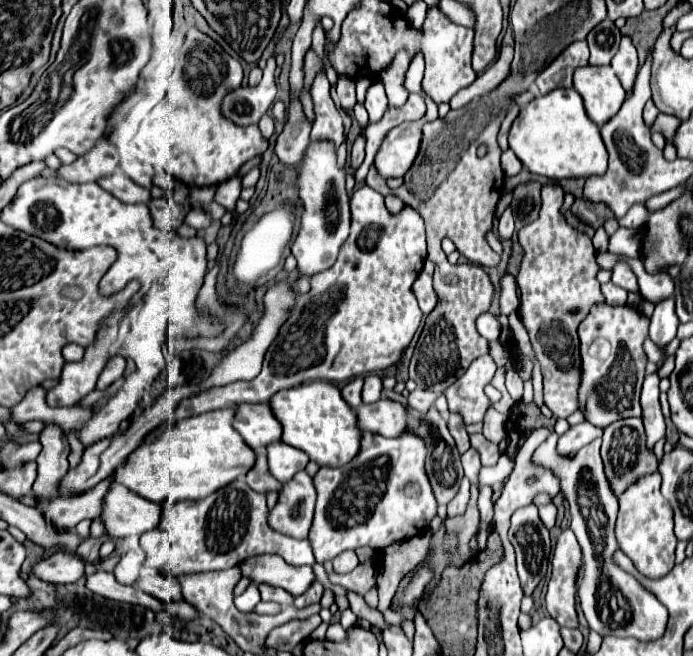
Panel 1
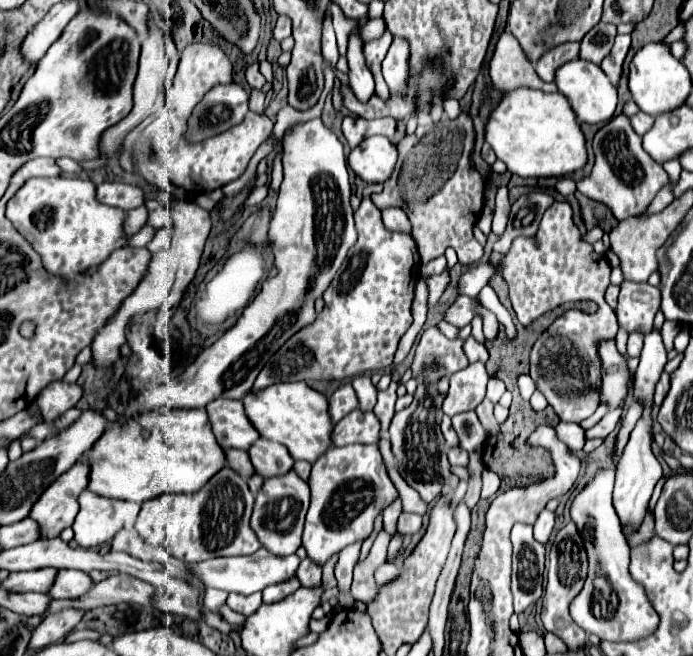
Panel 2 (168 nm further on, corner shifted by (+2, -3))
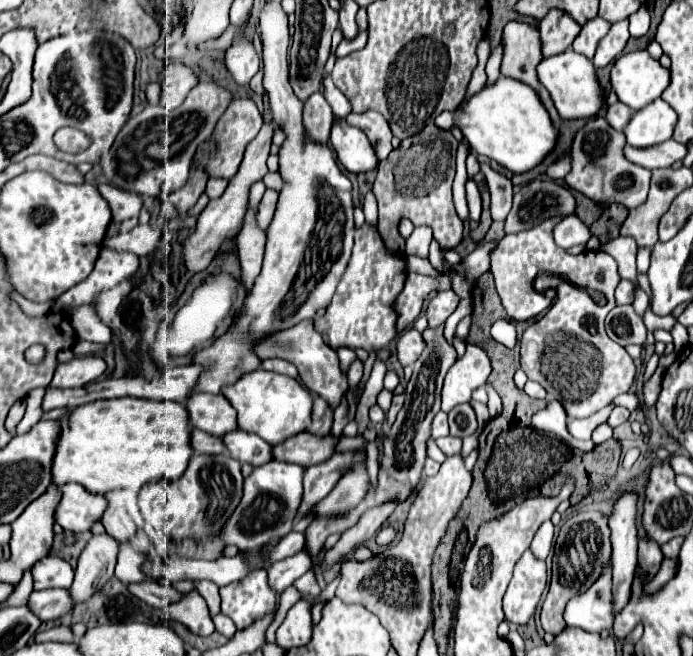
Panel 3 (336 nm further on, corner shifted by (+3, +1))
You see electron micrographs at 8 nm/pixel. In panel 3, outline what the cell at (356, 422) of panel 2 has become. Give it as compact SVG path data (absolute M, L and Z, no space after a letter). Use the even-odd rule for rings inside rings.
M296 434L294 438L288 438L288 442L282 442L282 446L274 446L274 460L292 462L300 466L314 466L318 462L322 464L336 454L336 444L338 438L332 434Z

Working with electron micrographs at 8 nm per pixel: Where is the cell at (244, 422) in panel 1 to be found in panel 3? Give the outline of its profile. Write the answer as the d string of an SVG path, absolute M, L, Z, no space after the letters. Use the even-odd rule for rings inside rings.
M196 394L194 398L188 398L186 406L190 412L190 422L198 430L220 438L238 430L236 410L222 394Z

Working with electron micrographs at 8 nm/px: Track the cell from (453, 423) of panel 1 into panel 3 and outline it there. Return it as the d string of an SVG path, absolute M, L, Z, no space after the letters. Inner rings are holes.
M438 412L434 422L432 422L432 438L442 438L448 434L448 422L446 422L446 412Z

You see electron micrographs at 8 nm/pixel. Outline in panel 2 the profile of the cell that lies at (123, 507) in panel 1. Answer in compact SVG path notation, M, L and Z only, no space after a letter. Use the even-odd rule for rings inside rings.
M85 490L79 494L79 514L73 524L77 544L81 548L93 548L111 542L121 526L133 528L139 508L135 502L111 500Z

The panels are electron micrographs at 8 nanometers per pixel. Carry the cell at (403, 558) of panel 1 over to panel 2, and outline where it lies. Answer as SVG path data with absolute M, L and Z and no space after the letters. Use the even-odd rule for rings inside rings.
M397 498L383 512L383 530L391 537L396 534L396 522L400 513L402 513L402 502L400 498Z

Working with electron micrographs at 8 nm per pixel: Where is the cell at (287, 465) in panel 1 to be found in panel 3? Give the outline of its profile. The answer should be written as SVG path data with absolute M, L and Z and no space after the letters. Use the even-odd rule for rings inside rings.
M230 432L224 436L226 448L230 450L230 456L238 462L248 462L254 468L264 466L266 462L274 460L272 450L274 446L270 442L264 442L262 438L258 438L256 434L248 434L248 432Z

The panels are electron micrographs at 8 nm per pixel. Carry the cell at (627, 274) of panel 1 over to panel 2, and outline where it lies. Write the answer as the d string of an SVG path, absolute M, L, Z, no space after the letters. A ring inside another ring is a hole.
M625 280L621 284L619 294L619 306L615 308L617 324L627 334L641 332L647 334L647 330L653 328L653 318L659 310L661 292L659 288L651 284L637 284Z

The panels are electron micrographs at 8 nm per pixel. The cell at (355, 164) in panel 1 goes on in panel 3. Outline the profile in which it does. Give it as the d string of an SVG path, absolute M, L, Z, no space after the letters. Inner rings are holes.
M364 112L364 114L348 114L346 116L346 122L350 126L356 126L360 130L366 132L366 136L370 138L370 142L374 146L388 146L388 154L392 152L392 130L390 130L390 124L388 120L378 114L378 112Z

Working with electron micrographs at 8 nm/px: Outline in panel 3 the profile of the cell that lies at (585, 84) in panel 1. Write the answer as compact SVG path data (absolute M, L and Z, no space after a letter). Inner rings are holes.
M566 50L554 58L546 58L538 64L538 78L548 88L554 106L564 120L572 118L594 118L604 106L604 86L596 76L596 66L582 54Z

